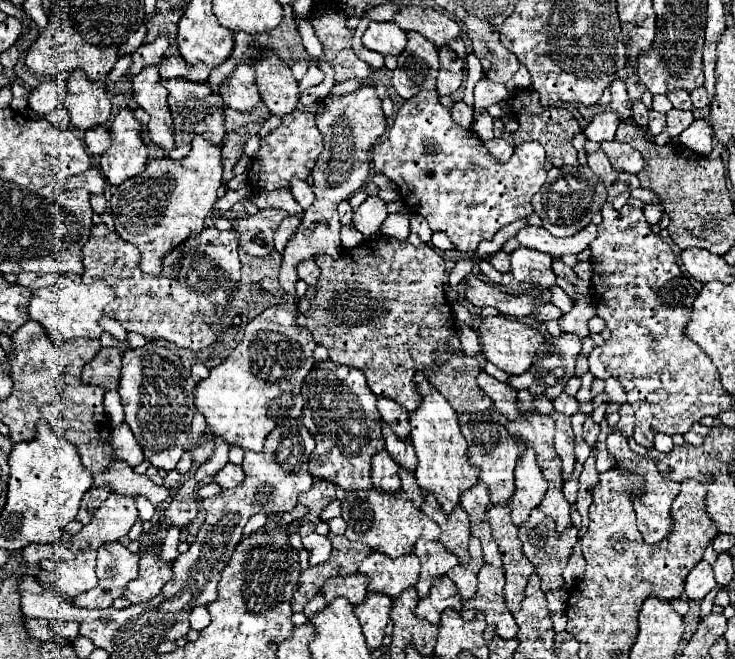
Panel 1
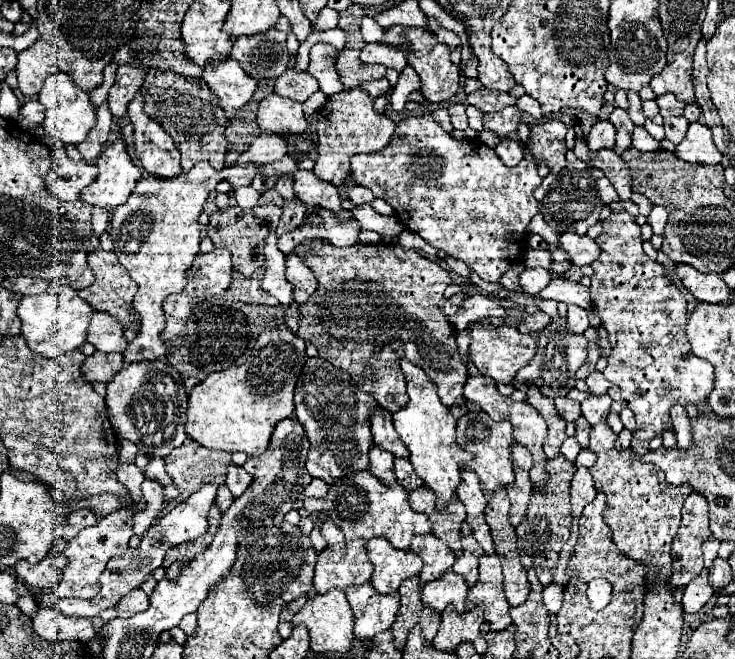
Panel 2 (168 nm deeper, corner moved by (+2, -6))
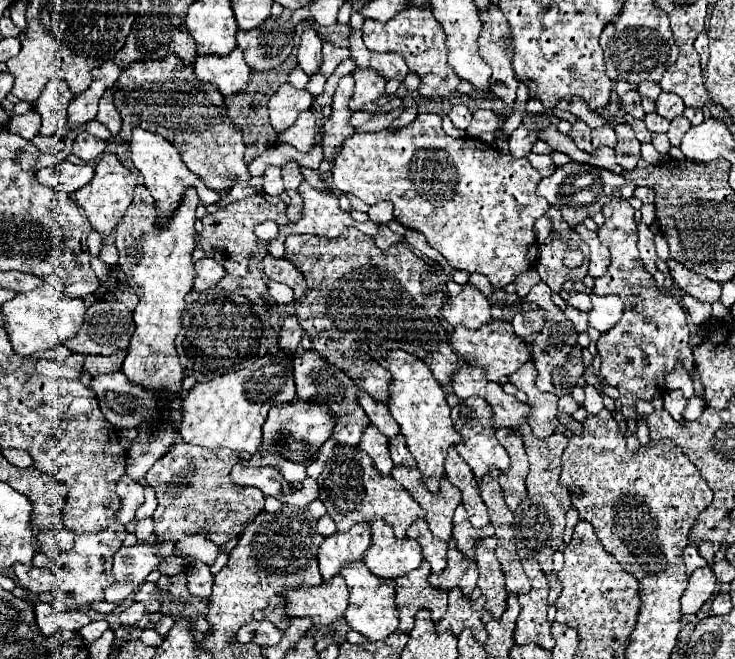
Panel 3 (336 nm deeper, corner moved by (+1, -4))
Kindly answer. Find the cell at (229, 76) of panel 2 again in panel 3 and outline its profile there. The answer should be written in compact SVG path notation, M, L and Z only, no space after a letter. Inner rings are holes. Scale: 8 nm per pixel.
M235 48L227 56L197 56L193 68L201 82L217 86L223 96L233 96L249 86L251 68L245 64L241 48Z

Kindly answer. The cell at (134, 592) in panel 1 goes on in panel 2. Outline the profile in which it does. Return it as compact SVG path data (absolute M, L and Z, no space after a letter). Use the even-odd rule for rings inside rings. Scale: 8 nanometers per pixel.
M138 588L138 590L132 590L132 594L124 596L120 602L118 602L118 618L130 618L138 612L144 612L148 608L148 596Z

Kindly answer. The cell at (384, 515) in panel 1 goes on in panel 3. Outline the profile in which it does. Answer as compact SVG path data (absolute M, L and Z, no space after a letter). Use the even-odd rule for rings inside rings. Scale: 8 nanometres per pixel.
M333 448L317 484L319 500L325 504L327 514L335 520L337 530L341 532L351 530L359 522L385 520L397 538L405 538L407 528L417 518L425 516L425 510L409 496L409 492L401 488L393 476L381 476L367 452L357 448Z

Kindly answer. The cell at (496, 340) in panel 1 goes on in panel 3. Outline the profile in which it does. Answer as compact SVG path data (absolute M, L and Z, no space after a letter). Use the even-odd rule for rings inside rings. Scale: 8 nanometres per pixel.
M491 320L487 324L483 324L481 328L477 330L469 330L469 328L463 328L463 326L457 326L451 336L449 336L449 342L453 346L453 350L471 366L481 366L485 368L485 376L487 380L501 380L501 378L507 378L511 376L513 372L517 372L525 360L531 358L531 350L529 350L529 344L517 336L511 328L509 322L501 322L501 320Z

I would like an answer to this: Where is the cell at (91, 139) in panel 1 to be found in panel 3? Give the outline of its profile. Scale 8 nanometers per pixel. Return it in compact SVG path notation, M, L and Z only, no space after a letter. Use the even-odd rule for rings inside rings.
M81 132L77 138L75 138L75 144L73 144L73 154L79 156L81 160L85 162L93 162L97 160L105 150L105 142L95 138L93 134L89 132Z

